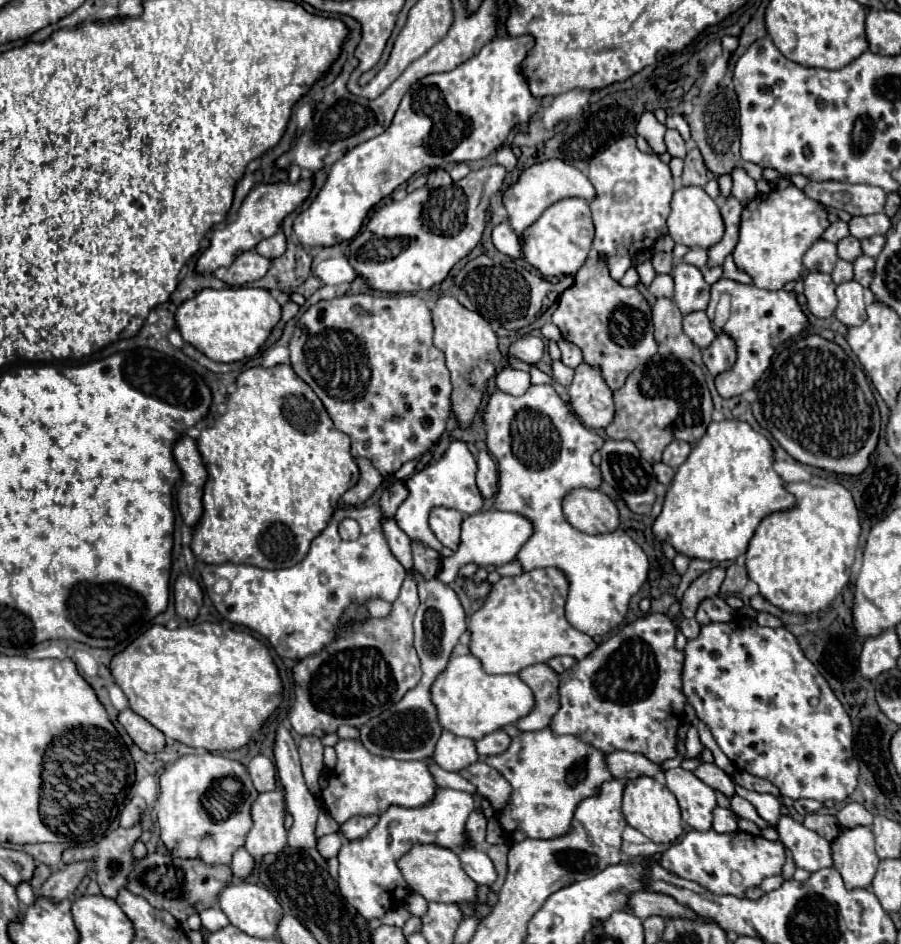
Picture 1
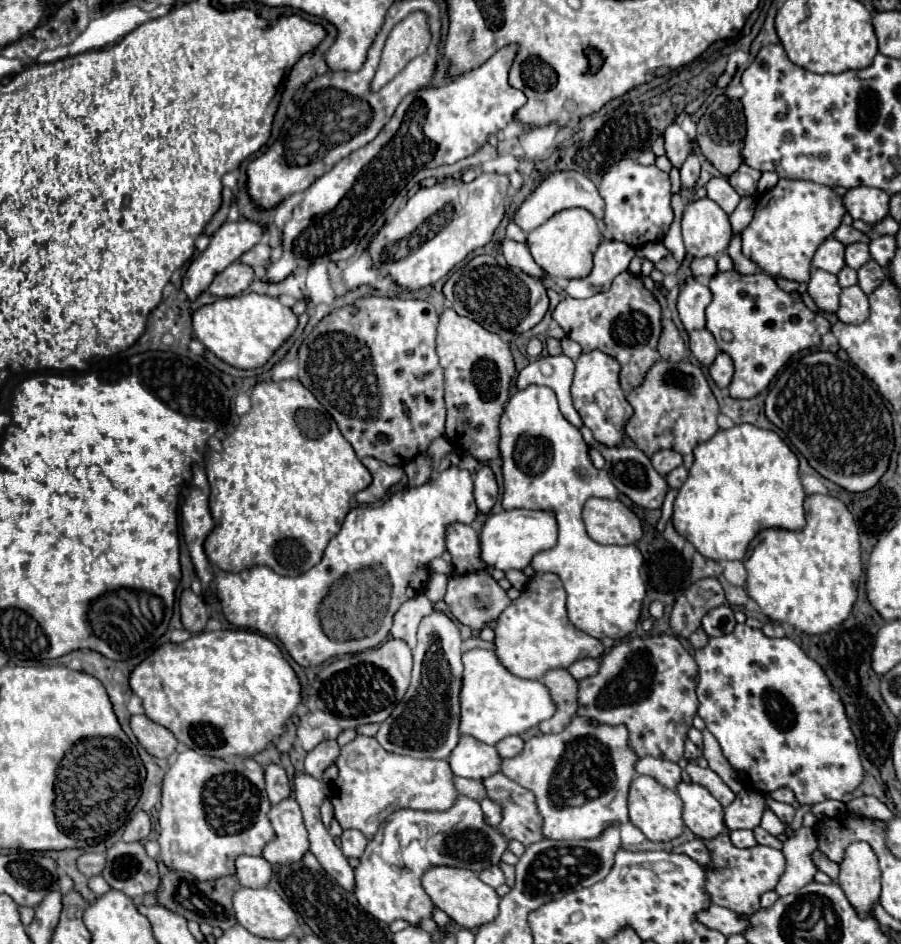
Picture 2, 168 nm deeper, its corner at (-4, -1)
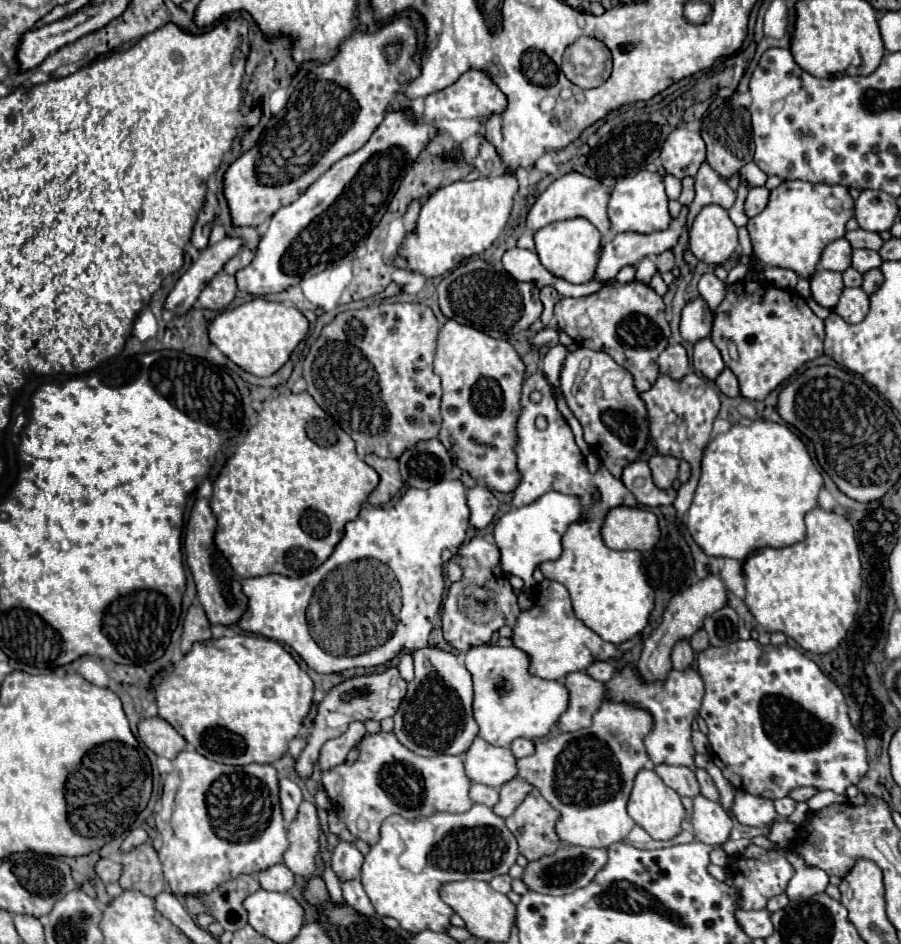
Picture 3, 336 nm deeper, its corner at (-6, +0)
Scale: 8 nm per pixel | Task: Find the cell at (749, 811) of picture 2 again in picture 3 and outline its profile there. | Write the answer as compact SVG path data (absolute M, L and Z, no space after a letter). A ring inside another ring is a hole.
M737 791L735 803L733 803L733 817L739 823L749 825L749 827L765 827L771 821L775 821L779 815L771 799L749 795L745 791Z

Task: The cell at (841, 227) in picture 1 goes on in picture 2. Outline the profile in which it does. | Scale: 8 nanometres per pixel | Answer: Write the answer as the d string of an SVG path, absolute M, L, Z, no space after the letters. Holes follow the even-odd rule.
M841 224L841 226L833 232L833 238L839 240L841 244L845 244L845 246L847 246L847 244L853 244L853 242L869 242L869 236L867 236L867 234L855 230L853 226L845 226L845 224Z

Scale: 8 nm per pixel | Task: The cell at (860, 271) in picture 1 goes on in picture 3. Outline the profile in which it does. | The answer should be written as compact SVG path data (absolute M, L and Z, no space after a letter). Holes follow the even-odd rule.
M871 269L871 271L867 271L865 275L863 275L863 291L867 293L867 295L873 295L877 289L879 289L879 285L883 283L883 273L881 273L881 269Z

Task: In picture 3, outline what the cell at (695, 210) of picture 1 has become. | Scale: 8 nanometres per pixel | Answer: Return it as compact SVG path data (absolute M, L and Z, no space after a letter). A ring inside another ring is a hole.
M719 205L701 209L689 231L689 241L693 255L707 265L727 263L739 245L737 227Z

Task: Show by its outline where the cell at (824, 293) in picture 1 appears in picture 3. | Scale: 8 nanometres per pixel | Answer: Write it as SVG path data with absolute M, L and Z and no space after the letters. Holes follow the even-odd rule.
M823 269L811 277L813 299L827 309L833 309L837 305L841 291L843 291L843 279L841 279L841 273L837 271Z

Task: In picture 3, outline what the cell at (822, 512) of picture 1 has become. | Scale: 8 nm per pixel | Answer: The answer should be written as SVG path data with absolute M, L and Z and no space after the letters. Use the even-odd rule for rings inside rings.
M821 507L809 511L805 515L807 537L801 543L773 549L765 547L755 551L743 563L743 577L745 577L745 605L749 607L753 619L769 633L781 631L791 637L801 649L825 655L839 647L845 639L847 629L855 621L855 613L859 607L859 591L861 591L861 561L859 561L859 547L855 541L855 531L851 523L837 513L825 513Z

